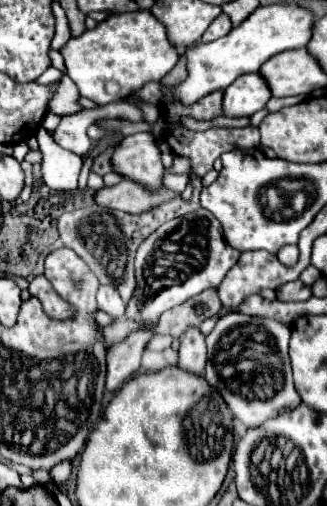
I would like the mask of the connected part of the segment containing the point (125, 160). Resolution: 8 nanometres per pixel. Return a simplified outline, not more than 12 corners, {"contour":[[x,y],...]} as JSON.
{"contour":[[150,133],[124,137],[112,165],[150,189],[162,185],[162,155]]}

